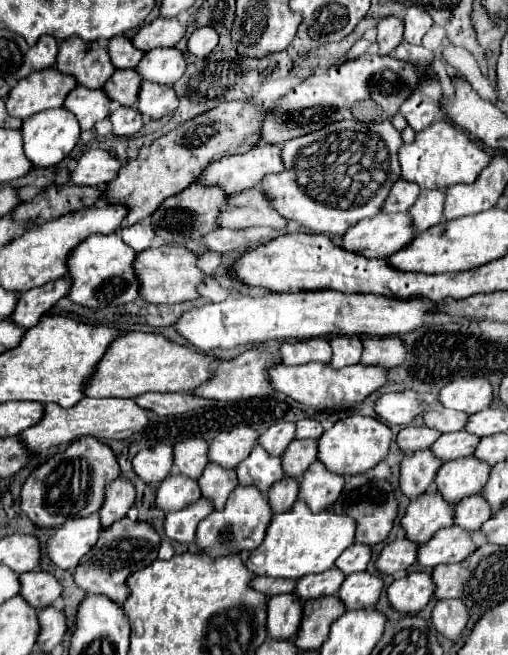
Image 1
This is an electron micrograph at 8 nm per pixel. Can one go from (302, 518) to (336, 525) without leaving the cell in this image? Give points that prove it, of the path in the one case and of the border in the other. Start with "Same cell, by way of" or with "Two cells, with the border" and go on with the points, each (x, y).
Same cell, by way of (306, 527)

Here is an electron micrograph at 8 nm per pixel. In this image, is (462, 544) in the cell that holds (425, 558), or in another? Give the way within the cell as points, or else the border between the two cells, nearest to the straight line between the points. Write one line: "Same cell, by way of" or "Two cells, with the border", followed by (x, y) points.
Same cell, by way of (445, 556), (453, 546)

